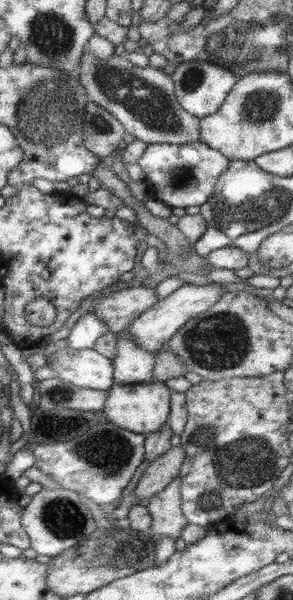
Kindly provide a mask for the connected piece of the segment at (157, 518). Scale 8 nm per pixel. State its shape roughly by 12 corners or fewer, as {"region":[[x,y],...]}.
{"region":[[179,473],[146,504],[148,539],[175,541],[187,523],[181,512]]}

